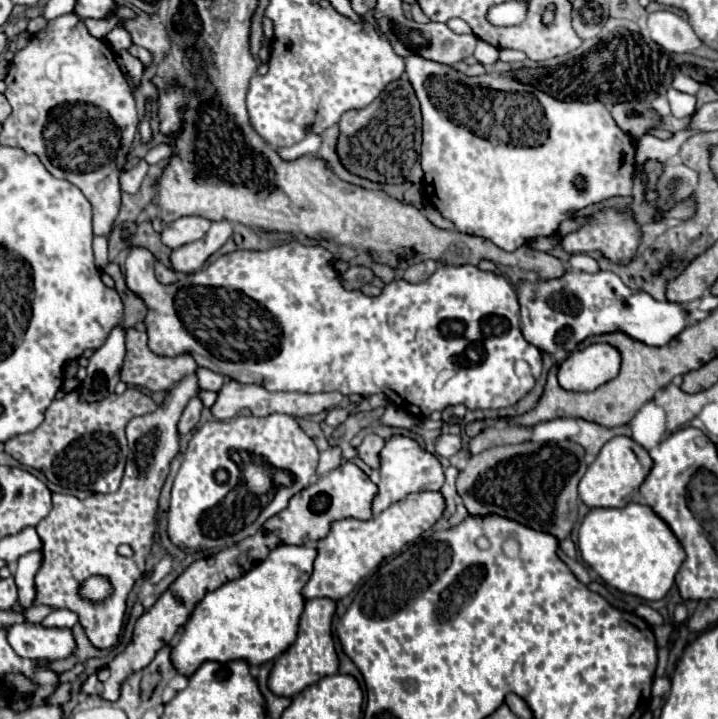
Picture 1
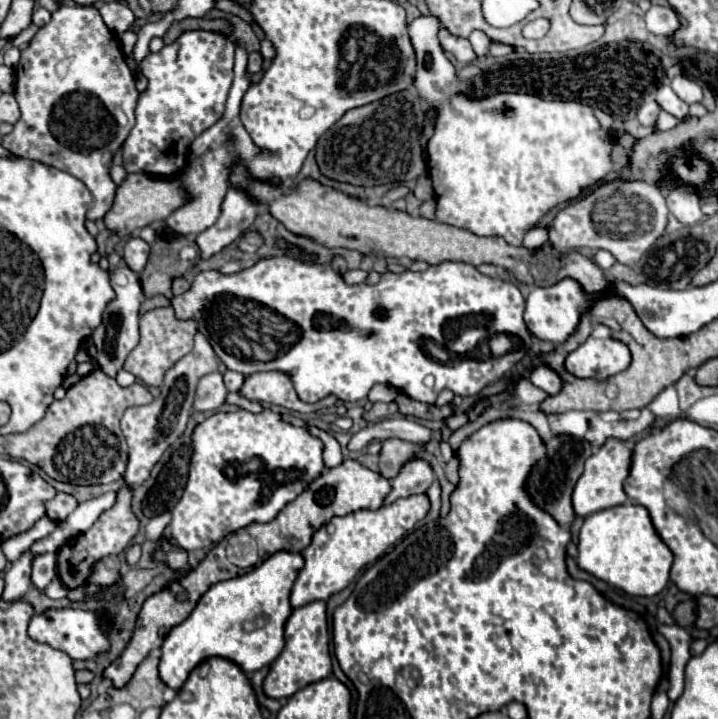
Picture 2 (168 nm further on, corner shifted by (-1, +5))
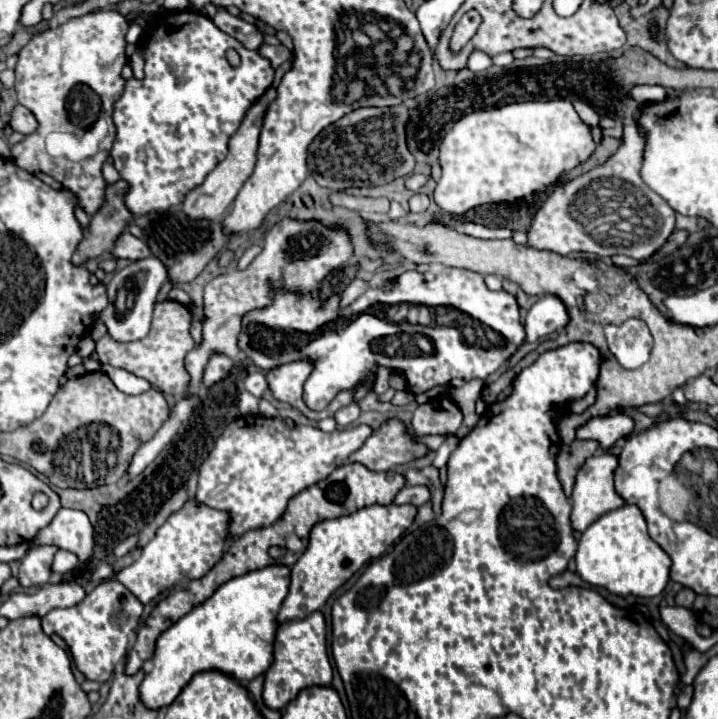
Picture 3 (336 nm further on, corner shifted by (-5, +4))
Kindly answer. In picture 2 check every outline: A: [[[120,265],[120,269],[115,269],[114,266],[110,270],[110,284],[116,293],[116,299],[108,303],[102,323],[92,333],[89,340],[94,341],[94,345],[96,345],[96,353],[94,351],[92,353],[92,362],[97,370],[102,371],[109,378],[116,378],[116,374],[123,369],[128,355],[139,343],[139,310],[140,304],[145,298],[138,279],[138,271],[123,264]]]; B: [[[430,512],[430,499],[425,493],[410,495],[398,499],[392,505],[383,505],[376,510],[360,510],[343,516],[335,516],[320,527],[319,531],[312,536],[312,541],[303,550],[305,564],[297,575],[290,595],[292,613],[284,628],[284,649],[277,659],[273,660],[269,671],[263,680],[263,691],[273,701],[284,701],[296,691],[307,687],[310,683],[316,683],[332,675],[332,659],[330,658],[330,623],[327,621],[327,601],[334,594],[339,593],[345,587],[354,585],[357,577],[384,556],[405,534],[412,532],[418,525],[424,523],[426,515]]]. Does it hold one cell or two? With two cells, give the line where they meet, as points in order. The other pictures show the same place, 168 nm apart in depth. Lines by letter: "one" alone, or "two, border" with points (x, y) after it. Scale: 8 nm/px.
A: one
B: two, border (325, 602), (320, 599), (311, 600), (302, 606), (293, 608)

